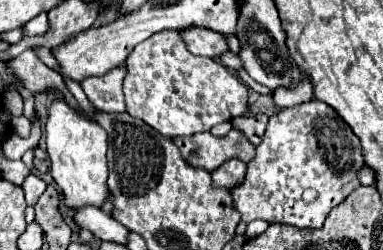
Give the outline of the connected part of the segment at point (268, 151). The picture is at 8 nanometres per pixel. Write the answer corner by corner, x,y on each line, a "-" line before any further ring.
320,100
286,108
272,116
246,178
230,190
242,222
266,220
296,228
322,228
328,212
360,186
356,172
364,166
360,140
338,112

